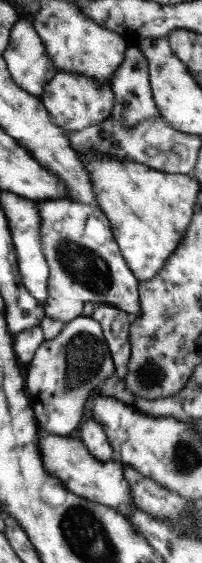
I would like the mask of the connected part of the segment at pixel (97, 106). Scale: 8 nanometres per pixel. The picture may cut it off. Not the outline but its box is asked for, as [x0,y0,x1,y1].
[37,72,113,131]

